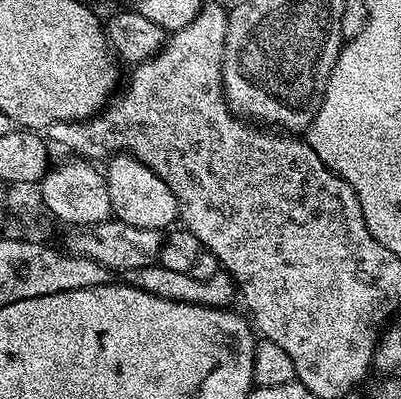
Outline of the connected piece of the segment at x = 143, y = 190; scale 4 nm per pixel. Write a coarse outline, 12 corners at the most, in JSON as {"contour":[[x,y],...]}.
{"contour":[[131,154],[106,159],[114,217],[166,231],[179,222],[169,184]]}

